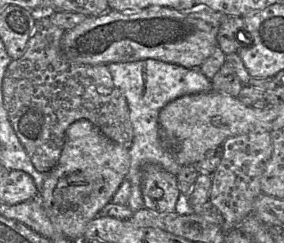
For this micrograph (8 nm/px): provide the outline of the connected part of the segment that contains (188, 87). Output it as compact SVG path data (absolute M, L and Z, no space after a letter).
M144 59L133 62L109 63L107 67L115 86L126 98L130 120L133 125L133 143L129 148L130 166L127 179L131 184L131 193L127 202L129 208L136 212L145 208L141 190L141 170L147 163L160 166L167 172L177 176L182 166L177 163L171 148L165 142L159 127L160 110L169 102L190 94L198 94L213 90L211 80L199 69L185 68L174 63L156 59Z

